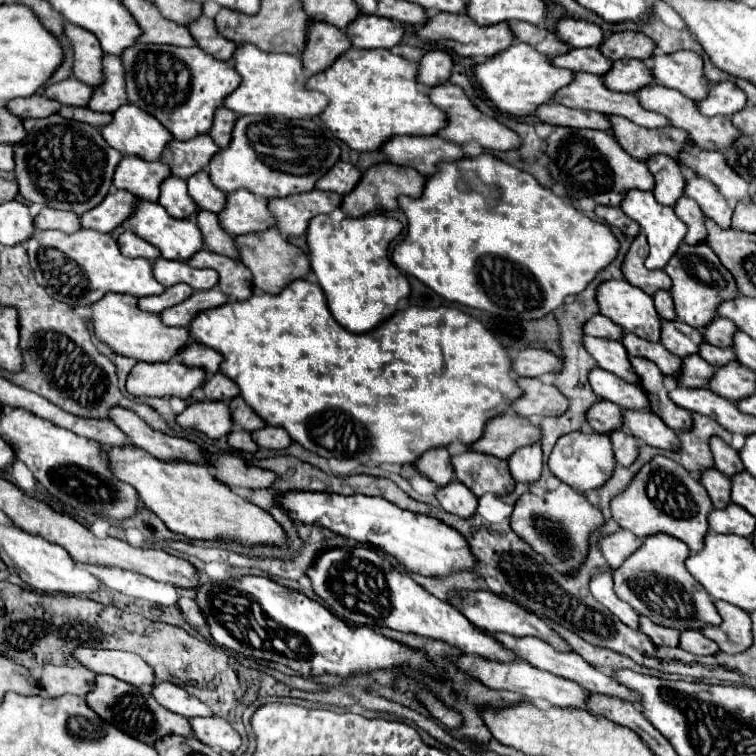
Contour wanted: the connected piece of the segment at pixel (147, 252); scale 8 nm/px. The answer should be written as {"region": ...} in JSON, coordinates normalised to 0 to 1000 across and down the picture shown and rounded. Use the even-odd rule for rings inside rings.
{"region":[[[165,304],[165,307],[157,312],[155,323],[157,323],[160,336],[168,339],[168,341],[194,341],[194,344],[205,344],[205,341],[213,339],[213,336],[210,336],[210,328],[205,328],[205,325],[197,323],[197,320],[192,320],[189,315],[184,315],[184,312],[181,312],[179,307],[173,307],[173,304]]]}

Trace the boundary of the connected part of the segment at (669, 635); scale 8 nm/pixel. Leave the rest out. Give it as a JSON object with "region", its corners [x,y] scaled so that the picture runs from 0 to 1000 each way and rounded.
{"region":[[[848,815],[848,836],[853,836],[869,854],[898,854],[898,836],[896,833],[869,828],[853,815]]]}

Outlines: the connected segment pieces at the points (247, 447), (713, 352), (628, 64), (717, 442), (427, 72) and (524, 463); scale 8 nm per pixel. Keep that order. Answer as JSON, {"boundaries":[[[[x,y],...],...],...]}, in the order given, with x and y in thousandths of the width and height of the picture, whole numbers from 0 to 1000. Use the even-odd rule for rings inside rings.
{"boundaries":[[[[308,569],[303,574],[303,590],[316,598],[340,598],[340,587],[335,585],[332,574],[324,569]]],[[[930,455],[927,463],[925,463],[925,471],[938,476],[938,481],[943,481],[946,487],[954,487],[970,476],[975,476],[970,471],[970,463],[967,460],[948,460],[948,458],[940,458],[940,455]]],[[[816,79],[811,90],[798,101],[800,111],[813,122],[832,122],[840,124],[843,116],[853,111],[864,111],[864,101],[858,101],[858,87],[848,79]]],[[[940,579],[940,598],[946,606],[948,622],[956,624],[959,630],[972,630],[975,624],[985,622],[985,616],[980,614],[980,603],[954,579]]],[[[573,66],[565,69],[554,82],[552,108],[560,116],[575,116],[581,111],[589,111],[599,93],[599,77],[589,66]]],[[[702,587],[702,590],[689,593],[671,611],[673,611],[673,619],[676,619],[676,627],[679,627],[681,638],[705,640],[716,632],[718,598],[716,598],[713,587]]]]}

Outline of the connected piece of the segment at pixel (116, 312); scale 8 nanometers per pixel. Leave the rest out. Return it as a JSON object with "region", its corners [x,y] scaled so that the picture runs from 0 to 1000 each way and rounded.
{"region":[[[142,389],[136,397],[126,399],[120,410],[126,442],[160,471],[171,471],[189,479],[221,479],[253,452],[250,434],[218,431],[210,415],[187,413],[187,407],[181,407],[181,394],[171,389]]]}

